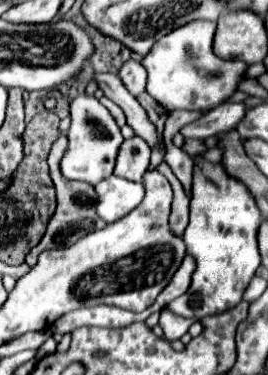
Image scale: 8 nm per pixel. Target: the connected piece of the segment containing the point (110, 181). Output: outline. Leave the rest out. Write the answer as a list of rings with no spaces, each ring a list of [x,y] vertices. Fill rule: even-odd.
[[[108,177],[96,185],[98,205],[96,213],[104,223],[114,223],[126,217],[144,197],[142,183],[122,181],[120,177]]]

